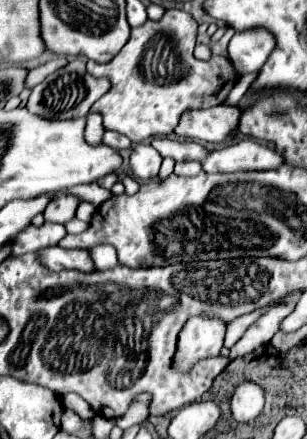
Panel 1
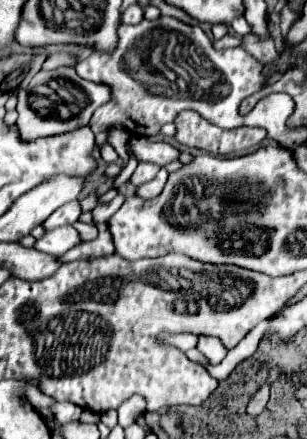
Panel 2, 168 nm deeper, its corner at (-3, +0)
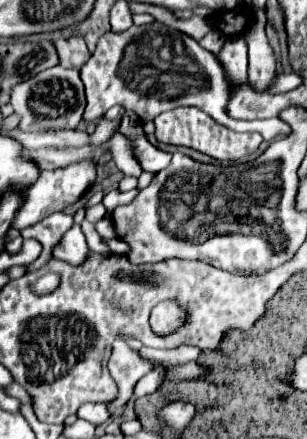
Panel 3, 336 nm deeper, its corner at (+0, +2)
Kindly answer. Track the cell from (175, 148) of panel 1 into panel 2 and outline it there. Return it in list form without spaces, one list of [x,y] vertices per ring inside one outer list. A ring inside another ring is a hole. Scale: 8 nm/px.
[[[132,136],[130,146],[140,162],[156,162],[160,166],[166,166],[170,162],[176,162],[180,158],[180,150],[162,142],[162,140],[146,140]]]

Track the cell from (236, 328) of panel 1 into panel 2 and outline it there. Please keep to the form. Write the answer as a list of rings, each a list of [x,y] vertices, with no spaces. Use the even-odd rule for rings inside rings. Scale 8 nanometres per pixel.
[[[200,336],[198,340],[198,350],[210,360],[210,364],[222,362],[222,358],[228,354],[226,346],[220,342],[220,338],[214,336]]]

